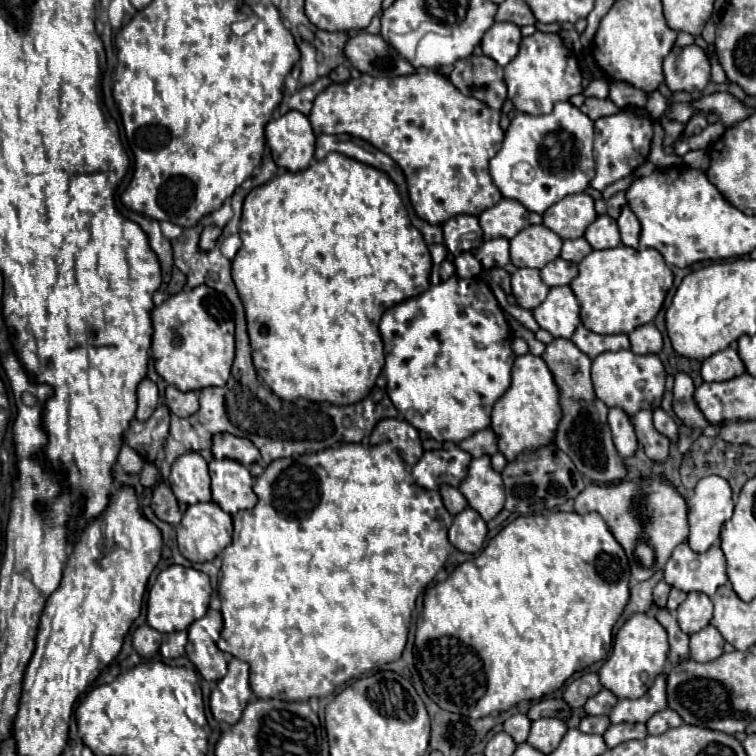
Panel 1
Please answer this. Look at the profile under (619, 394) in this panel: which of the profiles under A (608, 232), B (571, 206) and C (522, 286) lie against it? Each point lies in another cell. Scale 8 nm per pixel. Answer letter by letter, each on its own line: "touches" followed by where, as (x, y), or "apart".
A: apart
B: apart
C: apart

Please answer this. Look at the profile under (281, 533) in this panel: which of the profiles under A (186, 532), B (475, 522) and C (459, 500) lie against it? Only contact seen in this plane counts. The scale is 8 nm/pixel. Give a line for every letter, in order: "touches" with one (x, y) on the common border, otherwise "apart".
A: touches (231, 537)
B: touches (448, 535)
C: touches (443, 504)

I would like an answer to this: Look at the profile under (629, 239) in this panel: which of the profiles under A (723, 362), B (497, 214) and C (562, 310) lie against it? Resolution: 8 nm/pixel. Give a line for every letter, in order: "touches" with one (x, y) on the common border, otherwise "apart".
A: apart
B: apart
C: apart

